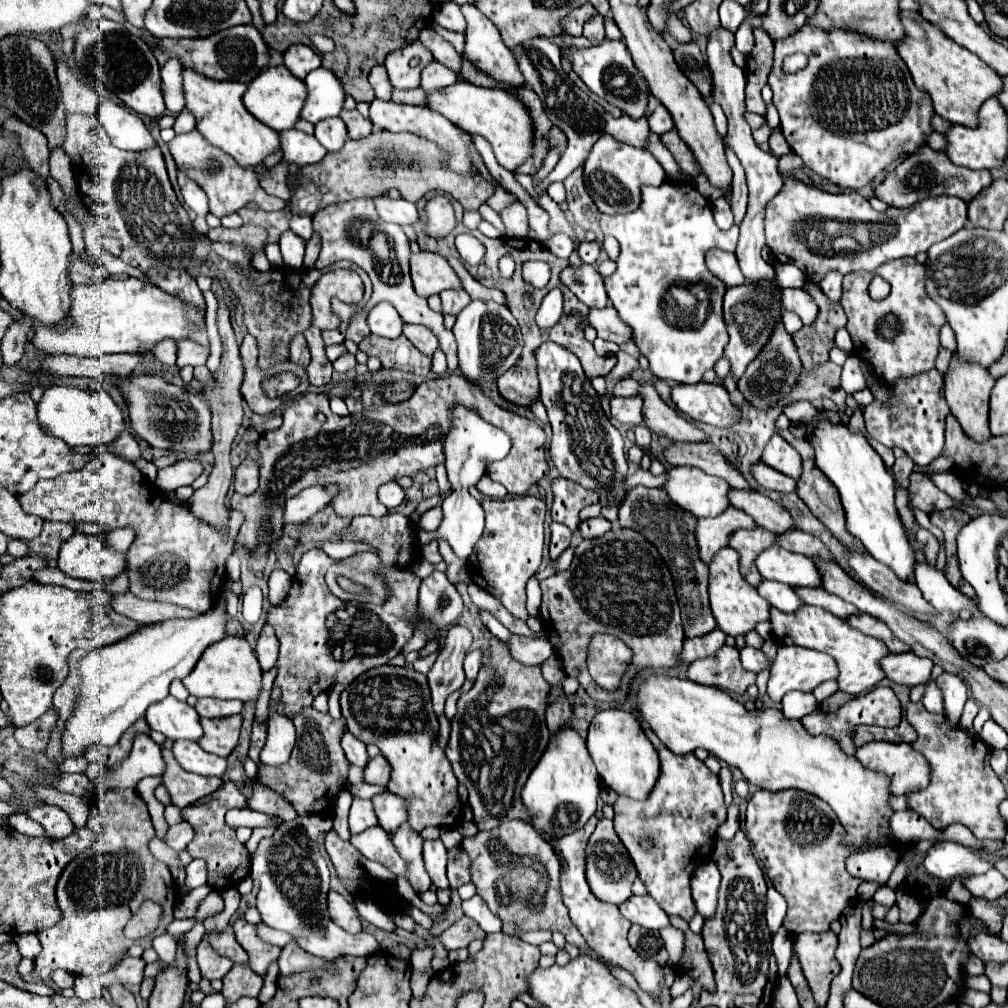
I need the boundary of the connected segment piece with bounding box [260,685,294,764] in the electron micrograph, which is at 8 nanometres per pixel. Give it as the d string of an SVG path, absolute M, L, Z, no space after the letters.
M273 685L270 696L270 712L268 718L268 740L264 750L260 752L260 760L264 764L282 764L288 760L294 748L294 724L290 718L276 714L274 706L281 696L280 689Z

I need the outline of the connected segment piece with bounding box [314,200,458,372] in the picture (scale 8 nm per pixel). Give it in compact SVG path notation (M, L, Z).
M372 200L338 202L338 204L332 204L332 206L316 212L314 214L314 230L320 234L320 240L322 240L322 248L320 248L320 256L316 260L316 268L326 268L326 266L334 264L336 260L350 260L350 262L358 264L362 270L366 270L366 274L370 276L372 286L374 286L374 294L370 298L370 304L368 304L366 312L362 312L362 316L352 320L350 328L346 332L346 340L352 340L354 344L358 344L364 336L368 336L370 330L368 330L366 314L378 302L386 300L386 302L390 302L392 306L398 308L404 322L424 324L424 326L432 328L432 332L440 338L440 348L446 354L448 370L454 372L456 366L458 366L454 334L444 328L442 314L432 312L428 308L426 298L420 298L414 292L414 286L412 286L412 280L410 280L410 242L408 242L404 230L396 224L384 222L378 216L376 206L372 204Z

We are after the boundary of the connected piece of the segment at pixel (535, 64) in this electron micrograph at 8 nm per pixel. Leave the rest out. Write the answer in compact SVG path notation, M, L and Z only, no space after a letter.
M532 38L520 46L514 48L514 54L518 58L520 70L526 78L526 84L540 96L540 100L544 102L544 110L548 114L548 118L552 120L554 126L558 126L566 138L568 138L568 148L564 150L560 162L556 164L556 168L538 184L538 192L544 194L546 188L552 182L564 180L574 168L582 166L594 146L594 142L602 136L602 134L612 134L616 140L636 146L636 148L646 148L648 146L648 136L650 136L650 128L648 128L648 120L646 116L642 116L640 120L632 120L630 116L620 116L614 118L612 114L608 114L598 102L594 102L584 90L576 88L570 78L566 76L566 72L562 70L560 64L560 48L548 40L548 38Z

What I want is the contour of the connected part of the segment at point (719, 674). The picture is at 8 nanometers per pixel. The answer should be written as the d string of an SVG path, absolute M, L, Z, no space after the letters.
M724 646L714 656L692 662L688 666L688 678L730 694L744 694L746 688L756 682L756 674L742 668L740 652L734 646Z

